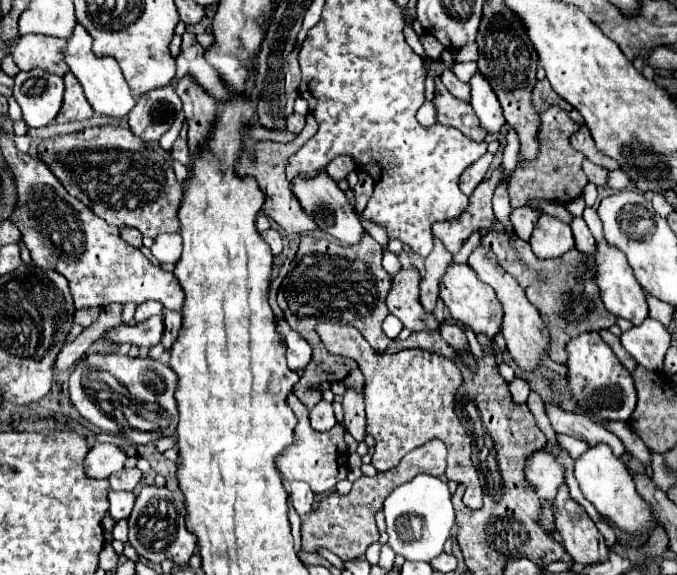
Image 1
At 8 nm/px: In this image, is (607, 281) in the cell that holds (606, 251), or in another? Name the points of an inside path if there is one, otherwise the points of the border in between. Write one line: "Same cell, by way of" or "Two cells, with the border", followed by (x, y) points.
Same cell, by way of (615, 267)

